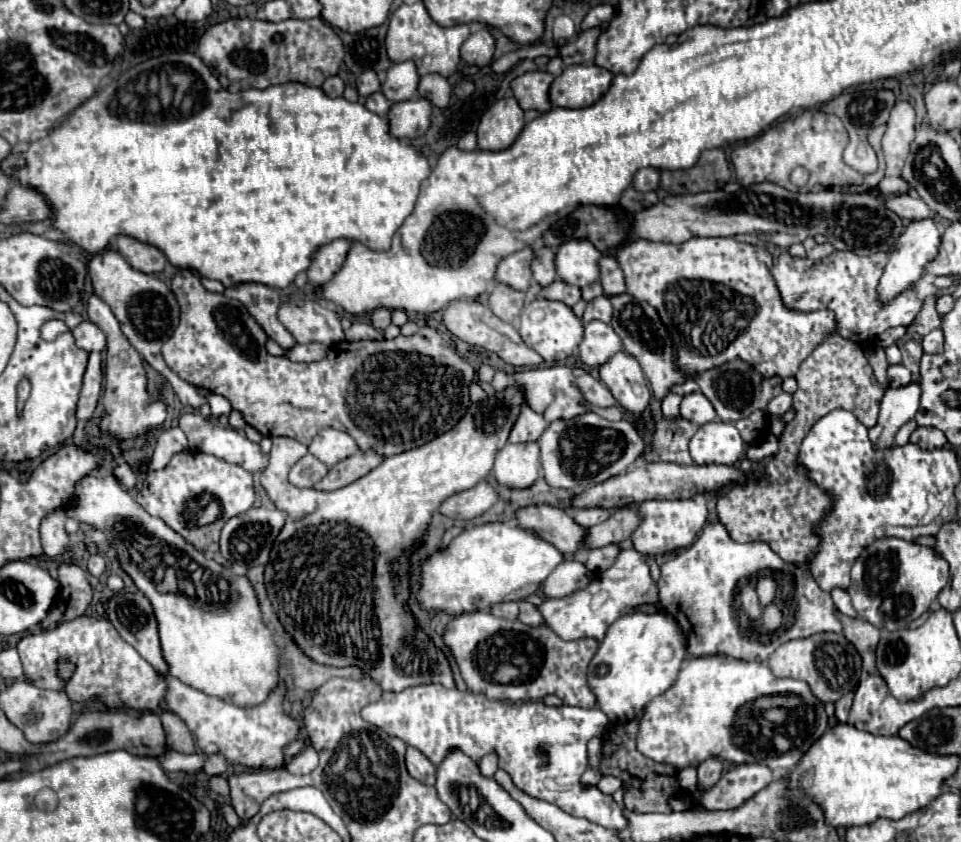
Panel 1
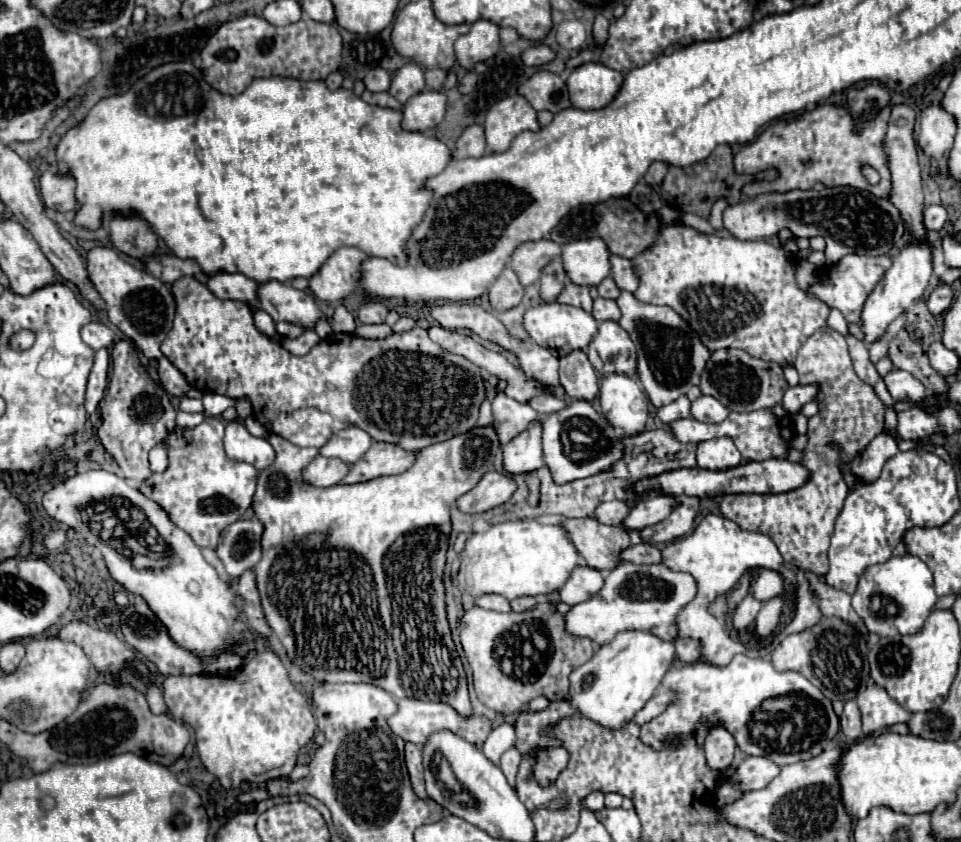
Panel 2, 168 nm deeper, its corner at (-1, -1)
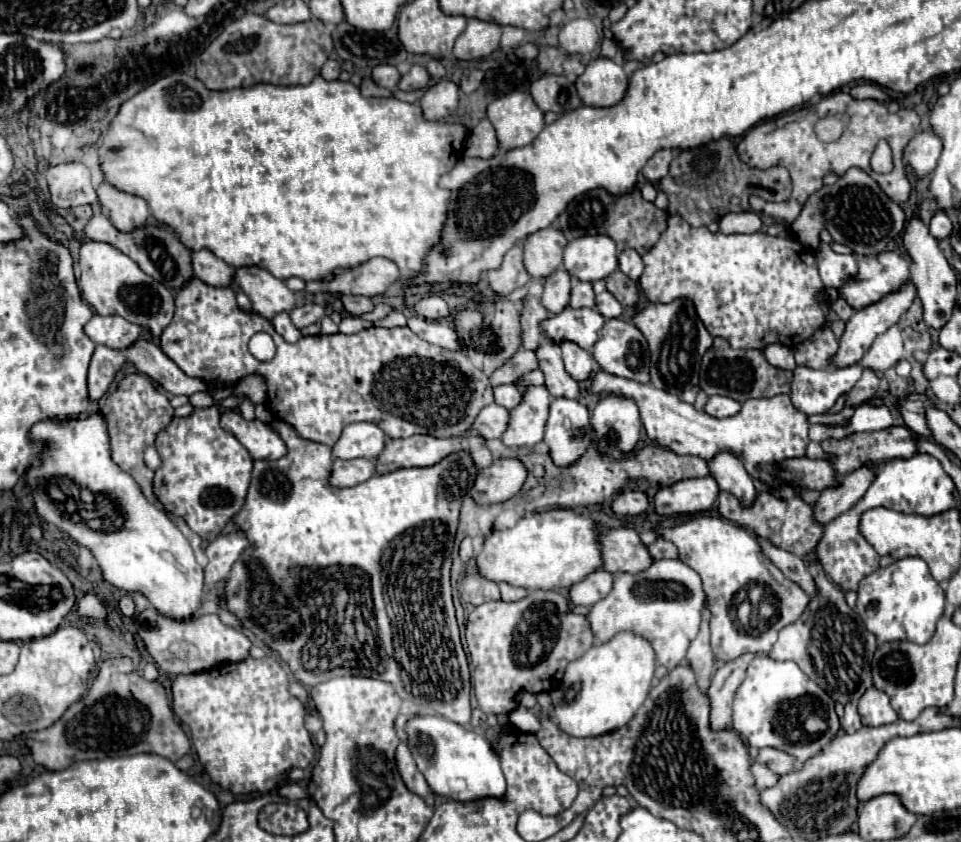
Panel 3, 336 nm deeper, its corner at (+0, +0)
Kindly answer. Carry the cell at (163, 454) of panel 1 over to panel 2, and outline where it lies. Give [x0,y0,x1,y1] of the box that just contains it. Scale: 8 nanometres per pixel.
[150,440,168,472]

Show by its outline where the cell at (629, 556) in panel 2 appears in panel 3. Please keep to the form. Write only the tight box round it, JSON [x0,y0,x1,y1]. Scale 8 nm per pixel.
[649,539,679,559]

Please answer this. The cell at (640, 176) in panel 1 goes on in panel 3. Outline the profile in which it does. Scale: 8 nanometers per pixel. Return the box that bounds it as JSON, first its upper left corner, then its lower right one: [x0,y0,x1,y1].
[643,149,671,183]

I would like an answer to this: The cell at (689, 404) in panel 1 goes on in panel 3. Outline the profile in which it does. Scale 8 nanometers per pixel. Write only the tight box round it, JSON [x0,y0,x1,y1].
[705,395,741,417]

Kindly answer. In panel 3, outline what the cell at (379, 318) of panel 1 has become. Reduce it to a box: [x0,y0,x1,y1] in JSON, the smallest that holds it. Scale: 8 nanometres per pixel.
[341,295,373,315]

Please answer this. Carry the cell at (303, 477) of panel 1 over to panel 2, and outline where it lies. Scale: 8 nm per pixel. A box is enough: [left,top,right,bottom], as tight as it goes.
[302,456,348,486]

